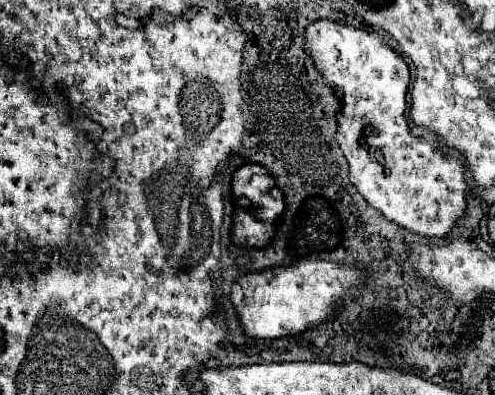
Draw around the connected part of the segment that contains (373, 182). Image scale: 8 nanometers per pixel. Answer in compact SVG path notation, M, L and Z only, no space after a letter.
M316 20L306 26L306 54L310 54L314 68L324 76L342 98L342 112L338 118L338 144L350 166L350 182L366 198L370 206L380 210L388 220L398 226L416 232L420 236L446 236L466 208L466 182L462 164L448 158L424 138L410 134L404 118L406 88L410 82L410 70L404 58L388 46L388 40L380 32L366 32L342 22Z

